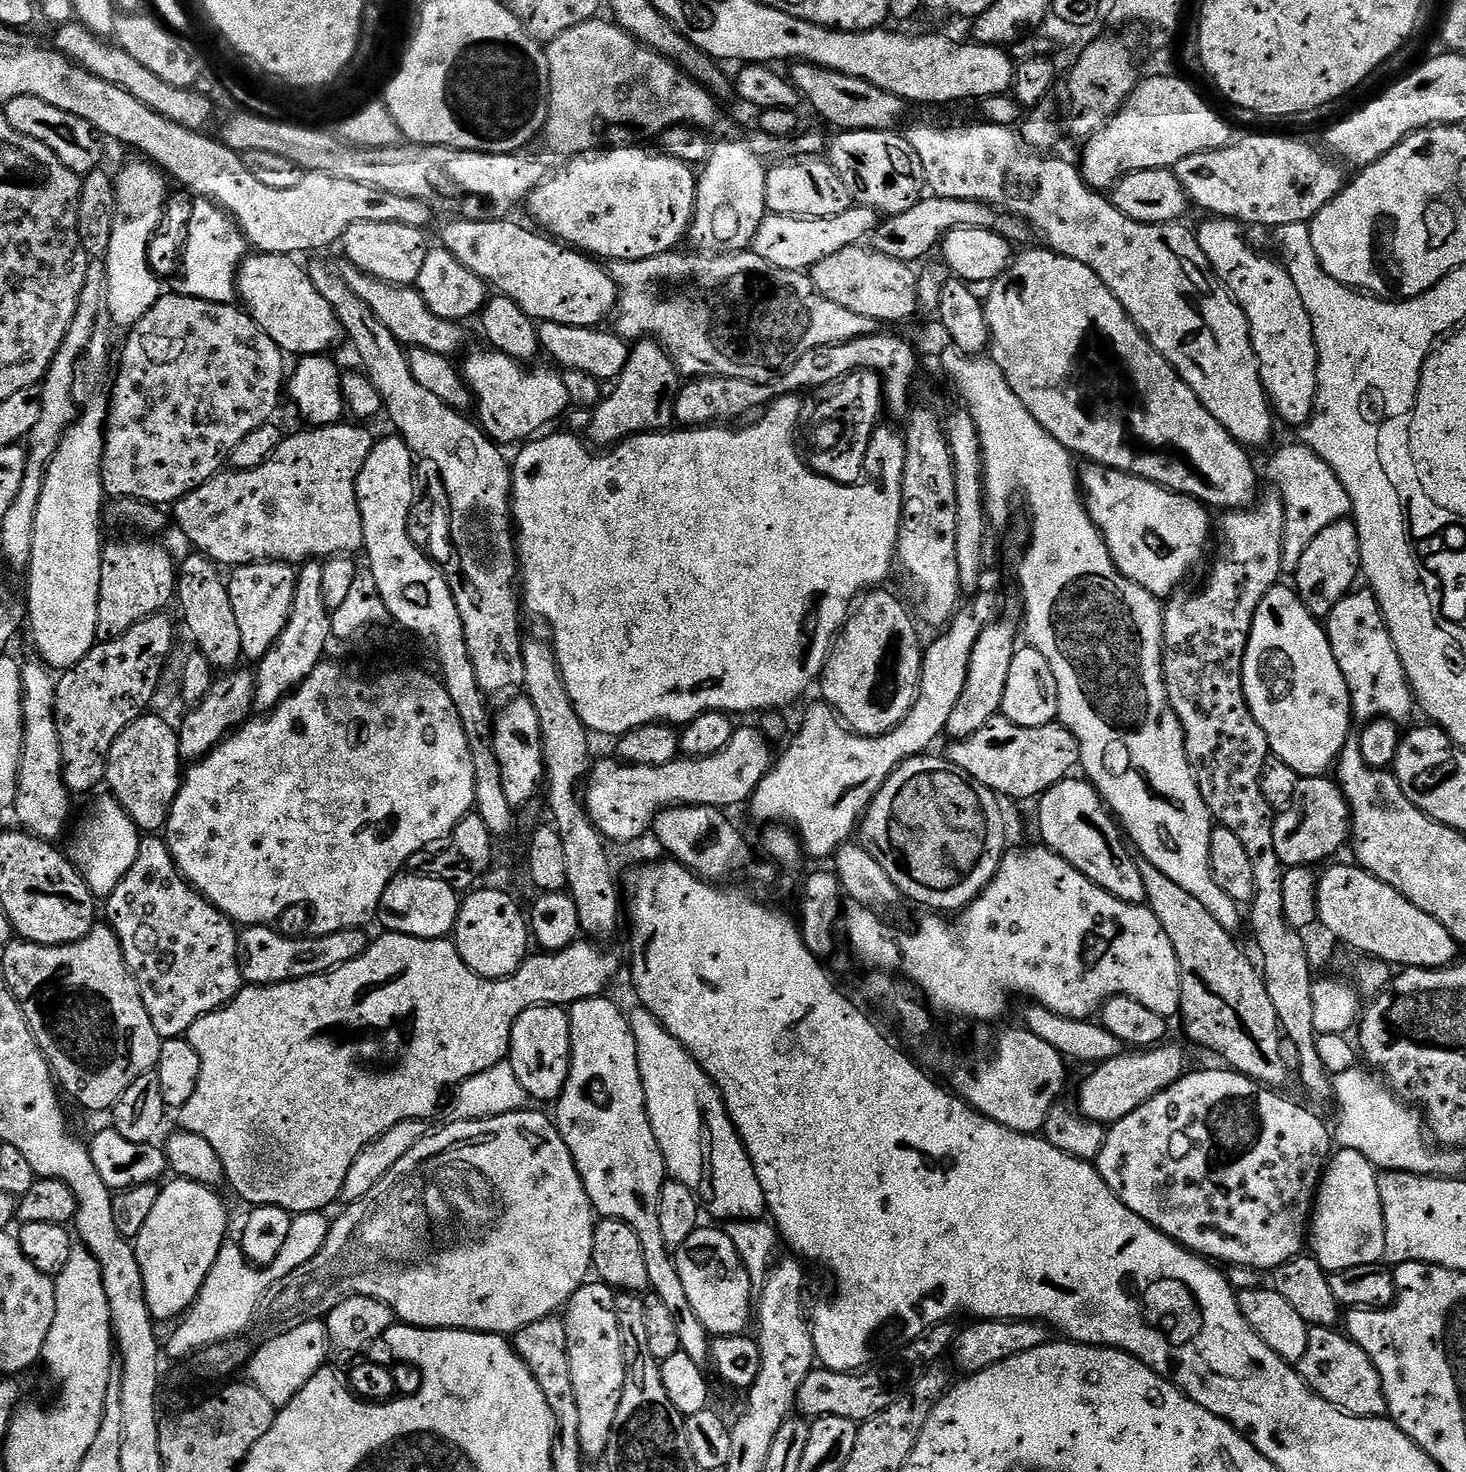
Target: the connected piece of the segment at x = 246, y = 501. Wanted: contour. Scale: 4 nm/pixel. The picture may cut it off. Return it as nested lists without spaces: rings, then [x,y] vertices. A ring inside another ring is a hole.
[[[341,422],[339,424],[331,424],[325,428],[309,427],[308,432],[296,432],[285,435],[284,440],[276,449],[274,454],[266,462],[262,462],[262,466],[258,466],[254,470],[221,470],[214,478],[210,478],[210,482],[206,482],[202,486],[198,486],[198,490],[194,490],[188,496],[183,496],[181,500],[176,501],[174,511],[176,511],[176,524],[180,527],[180,532],[193,544],[197,553],[203,554],[209,560],[216,561],[217,565],[239,566],[252,562],[283,562],[293,566],[299,566],[313,558],[340,558],[345,554],[359,553],[364,546],[364,535],[362,534],[362,514],[356,505],[356,479],[362,470],[362,466],[366,462],[366,458],[370,458],[370,450],[374,443],[374,436],[367,432],[367,427],[361,426],[356,422]]]

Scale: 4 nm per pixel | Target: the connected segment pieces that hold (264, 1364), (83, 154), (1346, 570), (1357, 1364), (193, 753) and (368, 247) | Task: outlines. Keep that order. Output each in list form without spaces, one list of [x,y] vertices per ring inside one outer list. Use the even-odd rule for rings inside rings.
[[[311,1320],[298,1326],[298,1330],[290,1330],[290,1334],[274,1336],[263,1343],[261,1348],[253,1351],[246,1368],[252,1371],[251,1384],[262,1390],[262,1395],[279,1410],[291,1402],[294,1394],[298,1394],[298,1390],[302,1390],[302,1386],[306,1386],[320,1368],[325,1367],[327,1360],[324,1359],[330,1353],[328,1325],[324,1320]]]
[[[23,96],[14,98],[3,105],[2,114],[18,130],[18,134],[26,134],[26,138],[34,138],[42,142],[64,165],[77,174],[87,174],[101,167],[100,159],[104,156],[101,137],[96,129],[89,126],[82,118],[74,118],[74,114],[66,114],[58,110],[58,106],[50,106],[50,102],[42,102],[38,98]]]
[[[1345,518],[1326,526],[1326,530],[1322,530],[1322,534],[1306,546],[1306,554],[1302,554],[1294,573],[1294,587],[1306,610],[1324,622],[1334,606],[1338,606],[1338,602],[1342,602],[1342,598],[1357,587],[1356,579],[1359,581],[1361,576],[1358,530],[1351,519]]]
[[[1309,1327],[1306,1354],[1302,1354],[1298,1365],[1299,1375],[1321,1400],[1330,1402],[1334,1407],[1349,1412],[1351,1416],[1387,1417],[1388,1407],[1382,1390],[1382,1382],[1374,1362],[1343,1331],[1331,1327]]]
[[[228,670],[217,675],[210,690],[198,703],[187,709],[184,721],[178,724],[176,737],[181,761],[199,762],[210,755],[223,740],[227,740],[242,724],[247,724],[254,712],[256,681],[253,673]]]
[[[358,222],[346,230],[342,247],[348,257],[347,263],[352,264],[358,270],[370,274],[379,280],[385,280],[387,284],[415,285],[418,274],[422,274],[422,262],[426,262],[426,254],[430,247],[430,241],[424,237],[425,233],[414,226],[402,226],[390,222]]]

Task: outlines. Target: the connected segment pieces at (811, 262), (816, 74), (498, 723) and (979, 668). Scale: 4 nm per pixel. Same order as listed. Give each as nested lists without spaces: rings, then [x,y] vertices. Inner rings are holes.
[[[853,206],[843,214],[834,214],[834,218],[802,218],[801,216],[765,215],[762,226],[758,226],[758,234],[754,234],[751,251],[758,254],[770,266],[778,266],[782,270],[804,272],[811,270],[822,258],[830,258],[830,254],[838,254],[838,250],[854,248],[865,243],[864,240],[873,235],[878,223],[878,214],[869,208]]]
[[[799,62],[793,63],[791,68],[790,79],[797,92],[806,104],[809,104],[826,123],[833,124],[836,130],[886,132],[895,129],[896,123],[904,116],[905,101],[899,100],[886,90],[878,90],[878,86],[862,78],[854,78],[841,72],[832,72],[828,68]]]
[[[520,694],[509,699],[504,709],[494,716],[492,725],[492,737],[494,738],[494,754],[498,758],[498,766],[502,770],[502,786],[506,793],[506,799],[514,810],[520,807],[535,794],[541,791],[542,781],[545,779],[544,771],[544,739],[538,722],[538,710],[528,700],[528,697]]]
[[[1000,623],[989,624],[974,646],[962,698],[958,698],[958,706],[954,706],[954,711],[950,713],[950,722],[946,729],[952,740],[965,740],[967,736],[986,726],[986,722],[990,722],[990,718],[1000,712],[1002,694],[1006,694],[1006,674],[1010,674],[1010,662],[1018,647],[1017,625],[1015,628],[1012,624]]]

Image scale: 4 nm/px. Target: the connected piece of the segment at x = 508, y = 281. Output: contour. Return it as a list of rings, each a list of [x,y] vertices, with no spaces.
[[[456,218],[453,221],[453,224],[446,225],[440,232],[439,243],[442,247],[450,254],[454,254],[454,258],[458,258],[458,262],[462,262],[466,270],[474,270],[474,274],[478,274],[478,278],[482,278],[485,284],[495,289],[499,295],[510,297],[534,321],[539,323],[552,321],[558,322],[559,325],[590,328],[605,323],[604,320],[615,313],[619,288],[611,273],[599,261],[578,250],[565,248],[547,235],[538,236],[522,225],[515,224],[515,219],[512,218],[502,220]]]

